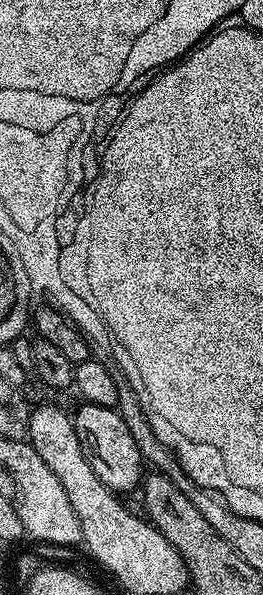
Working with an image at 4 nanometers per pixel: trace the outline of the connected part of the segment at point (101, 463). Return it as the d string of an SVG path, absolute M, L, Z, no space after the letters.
M81 402L79 406L74 411L78 441L82 445L82 453L86 453L86 461L90 461L90 469L98 473L98 481L102 481L102 485L114 493L132 491L135 487L137 490L141 486L146 464L138 445L134 445L134 437L130 429L126 429L126 421L122 421L119 410L86 402Z

